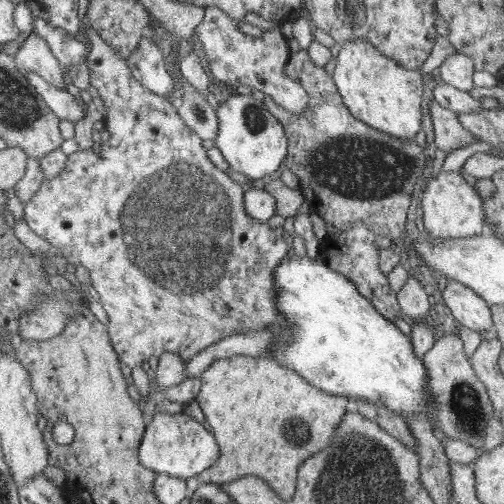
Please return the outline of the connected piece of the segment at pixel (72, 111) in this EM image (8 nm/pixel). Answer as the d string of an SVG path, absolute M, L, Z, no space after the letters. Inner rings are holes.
M27 71L27 74L30 78L30 82L38 89L38 92L44 96L50 108L53 109L53 112L56 113L58 117L74 123L86 117L88 104L86 104L82 98L78 100L74 94L52 84L38 73Z

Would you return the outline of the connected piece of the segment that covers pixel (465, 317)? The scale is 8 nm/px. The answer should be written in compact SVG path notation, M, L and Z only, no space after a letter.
M447 279L443 298L453 316L466 328L478 332L494 329L492 307L472 288L456 280Z

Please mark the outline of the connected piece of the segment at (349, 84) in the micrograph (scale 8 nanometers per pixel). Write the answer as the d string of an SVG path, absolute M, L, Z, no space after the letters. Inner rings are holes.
M350 40L338 47L335 80L350 111L359 120L397 140L415 140L420 130L420 102L424 80L420 71L404 70L370 40Z

